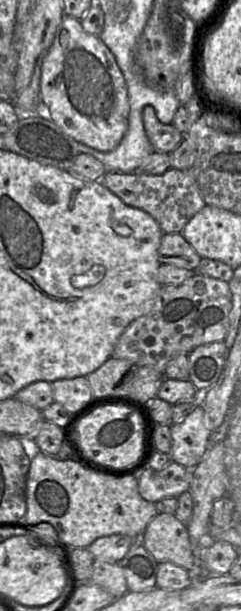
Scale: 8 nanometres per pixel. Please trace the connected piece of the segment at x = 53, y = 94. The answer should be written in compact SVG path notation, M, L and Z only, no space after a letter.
M63 16L43 60L40 94L46 115L79 143L109 152L120 144L127 132L130 105L123 73L105 43L87 33L74 17Z

